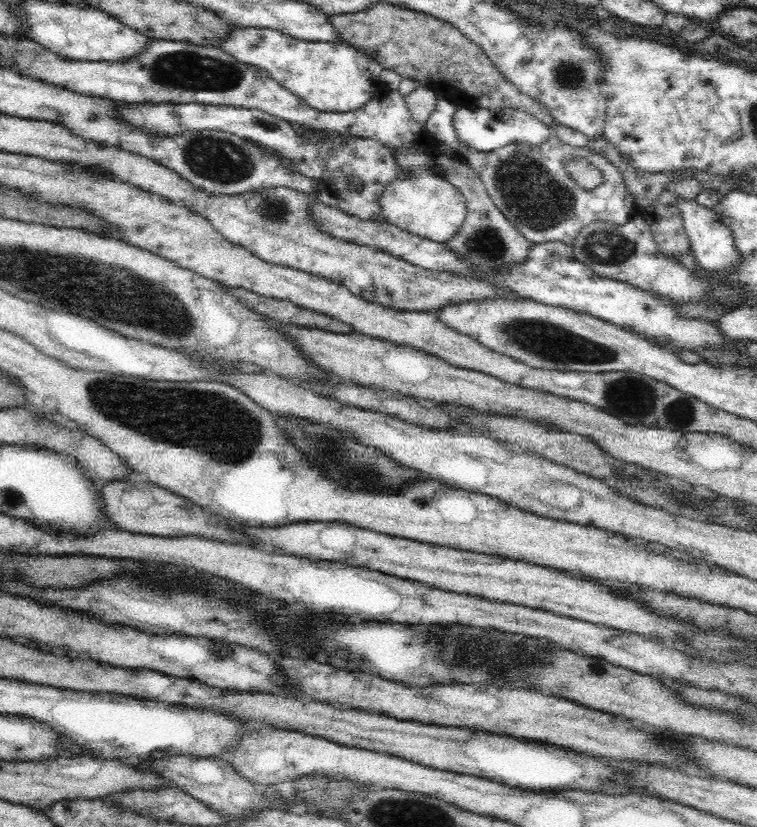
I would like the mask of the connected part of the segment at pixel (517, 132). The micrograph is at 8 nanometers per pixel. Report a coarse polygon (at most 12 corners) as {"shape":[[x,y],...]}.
{"shape":[[458,105],[462,144],[492,152],[541,144],[555,132],[519,108]]}

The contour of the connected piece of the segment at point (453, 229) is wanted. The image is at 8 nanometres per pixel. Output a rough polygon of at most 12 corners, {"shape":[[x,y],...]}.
{"shape":[[423,149],[390,153],[380,217],[436,243],[454,240],[465,196]]}

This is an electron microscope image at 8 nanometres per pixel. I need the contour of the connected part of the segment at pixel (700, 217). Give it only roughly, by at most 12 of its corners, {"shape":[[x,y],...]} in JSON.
{"shape":[[677,196],[690,252],[704,270],[738,264],[717,210]]}

